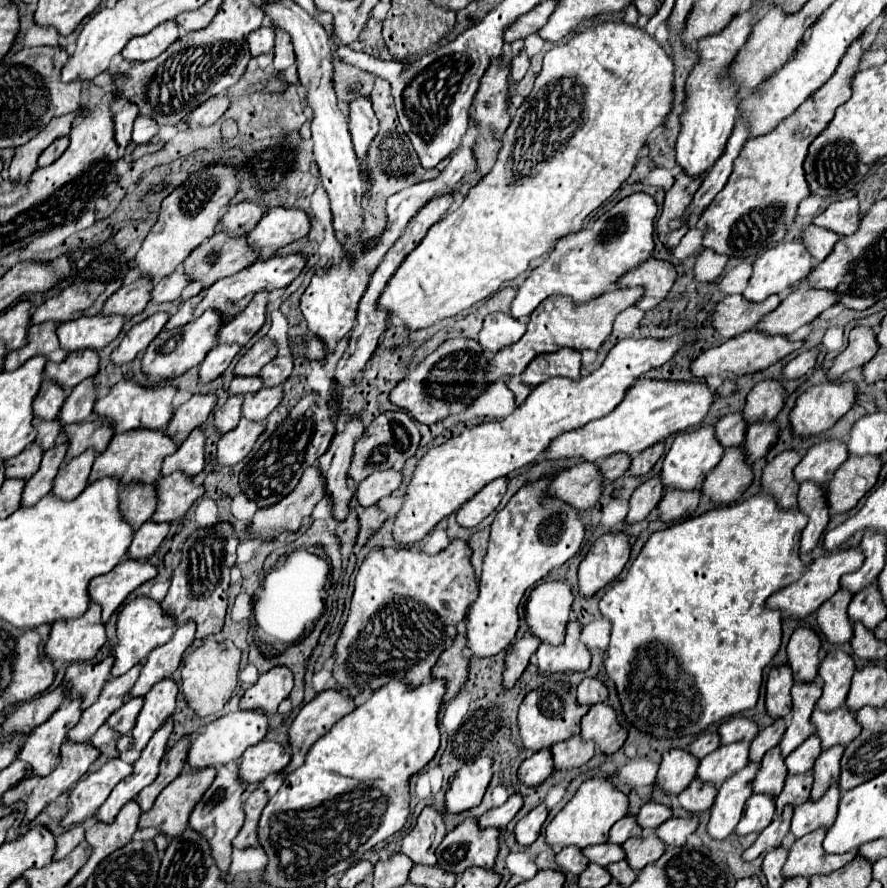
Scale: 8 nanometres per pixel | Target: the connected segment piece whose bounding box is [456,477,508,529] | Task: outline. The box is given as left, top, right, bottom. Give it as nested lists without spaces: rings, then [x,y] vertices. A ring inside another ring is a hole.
[[[494,479],[492,483],[488,483],[482,491],[478,491],[470,501],[466,501],[466,505],[458,511],[456,521],[460,527],[476,527],[478,523],[482,523],[500,503],[502,495],[506,493],[506,479]]]

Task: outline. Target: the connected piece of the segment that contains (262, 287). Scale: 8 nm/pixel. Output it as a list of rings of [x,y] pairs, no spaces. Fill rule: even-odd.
[[[294,253],[294,255],[286,255],[286,257],[272,257],[268,261],[256,261],[252,263],[248,269],[242,269],[240,273],[232,275],[232,277],[226,277],[226,279],[220,279],[216,281],[212,287],[200,291],[198,295],[194,295],[192,299],[184,301],[178,311],[170,317],[170,321],[166,323],[166,329],[172,329],[172,327],[180,327],[180,325],[186,325],[190,319],[194,317],[200,317],[206,309],[218,309],[226,315],[226,321],[232,321],[238,313],[242,313],[246,309],[246,305],[252,301],[252,297],[258,293],[258,291],[274,291],[274,289],[282,289],[282,287],[288,287],[298,275],[300,271],[304,269],[306,265],[306,255],[304,253]]]

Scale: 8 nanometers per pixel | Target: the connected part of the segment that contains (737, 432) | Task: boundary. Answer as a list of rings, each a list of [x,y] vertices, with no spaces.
[[[742,411],[728,413],[716,423],[716,437],[724,447],[742,445],[744,435],[746,435],[746,427],[748,427],[748,423],[746,423]]]

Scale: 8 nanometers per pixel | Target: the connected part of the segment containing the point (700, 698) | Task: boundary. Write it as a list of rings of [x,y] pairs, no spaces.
[[[760,493],[754,495],[742,503],[728,505],[728,507],[716,507],[708,513],[702,513],[698,517],[686,519],[682,523],[676,523],[668,529],[656,531],[650,535],[646,545],[642,547],[640,555],[628,569],[626,577],[618,581],[614,587],[610,587],[602,601],[600,611],[612,621],[612,637],[608,647],[608,659],[606,659],[606,673],[616,683],[622,711],[630,723],[634,723],[638,729],[646,733],[654,733],[654,737],[682,737],[682,735],[696,735],[702,733],[710,723],[720,721],[724,717],[736,715],[740,711],[746,711],[748,707],[754,707],[758,701],[758,691],[762,685],[762,671],[772,661],[772,657],[778,653],[778,647],[782,643],[782,613],[776,609],[768,609],[766,599],[776,593],[778,589],[794,583],[802,573],[806,573],[808,561],[802,561],[800,555],[800,535],[806,527],[808,517],[798,509],[780,509],[776,499]]]

